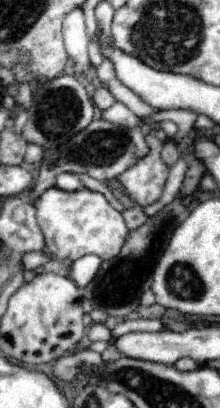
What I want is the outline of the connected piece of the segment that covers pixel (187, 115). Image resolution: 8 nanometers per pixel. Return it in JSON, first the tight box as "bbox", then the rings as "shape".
{"bbox":[144,110,198,143],"shape":[[[162,110],[153,114],[152,117],[144,117],[144,122],[157,122],[161,119],[170,119],[178,126],[178,132],[172,141],[178,143],[193,129],[198,115],[190,110]]]}

